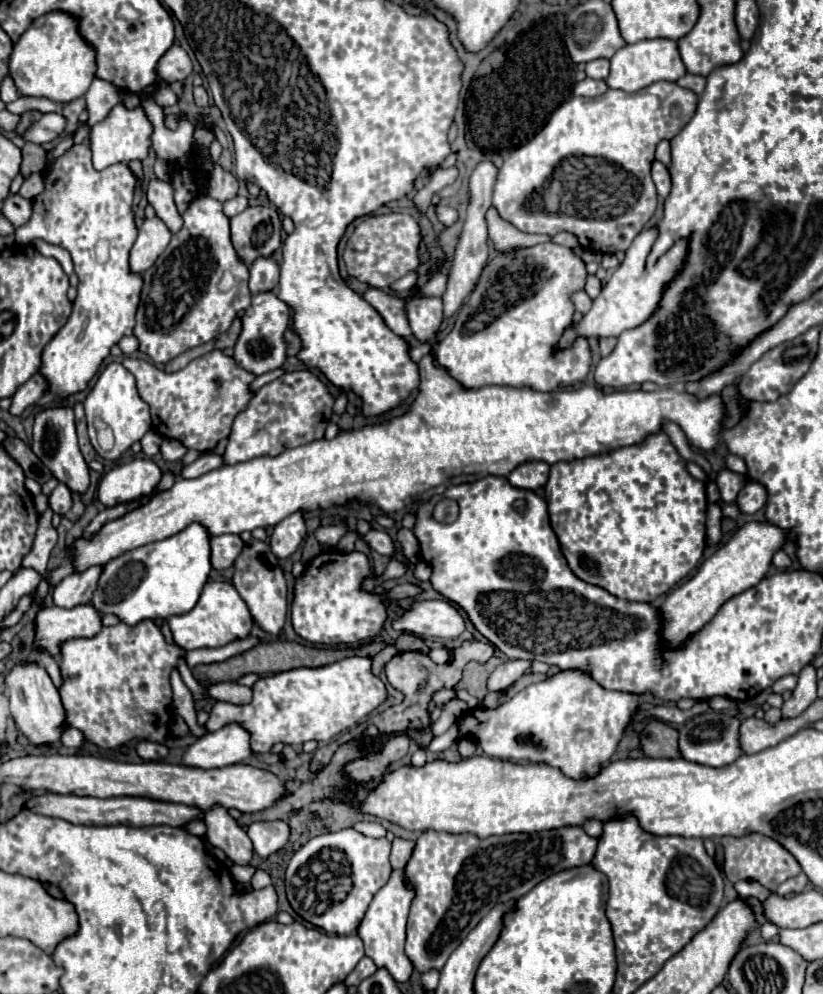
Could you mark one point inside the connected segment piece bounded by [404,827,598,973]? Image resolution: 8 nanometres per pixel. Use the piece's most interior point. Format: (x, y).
(457, 879)

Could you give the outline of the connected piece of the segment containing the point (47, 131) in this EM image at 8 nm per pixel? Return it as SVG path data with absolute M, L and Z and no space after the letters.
M46 113L40 117L40 121L34 121L24 131L22 139L32 143L48 143L64 131L64 125L66 125L66 119L60 113Z

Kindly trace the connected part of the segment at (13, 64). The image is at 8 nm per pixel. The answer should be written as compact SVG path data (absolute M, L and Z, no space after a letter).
M50 11L32 21L14 45L10 55L10 75L22 95L48 97L58 103L84 97L96 75L96 51L84 41L78 19L64 11Z

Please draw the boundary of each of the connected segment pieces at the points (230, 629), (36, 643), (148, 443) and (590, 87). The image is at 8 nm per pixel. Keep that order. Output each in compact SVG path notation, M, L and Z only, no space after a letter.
M208 581L204 585L194 609L184 615L170 617L168 625L174 635L176 645L184 651L192 651L192 649L200 649L200 647L224 647L226 643L234 641L234 639L246 639L250 635L253 619L250 617L246 603L234 589L234 585Z
M78 605L74 609L42 609L34 617L32 651L46 651L52 657L58 657L64 641L78 637L94 637L100 629L100 613L96 613L92 605Z
M149 430L144 437L142 437L142 451L148 455L148 457L152 457L152 455L156 455L158 453L158 449L160 449L160 443L162 443L162 437L158 435L158 432L154 430Z
M584 79L580 83L576 83L574 87L574 95L580 95L580 97L598 97L602 95L604 91L608 89L608 85L604 81L596 81L596 79Z

